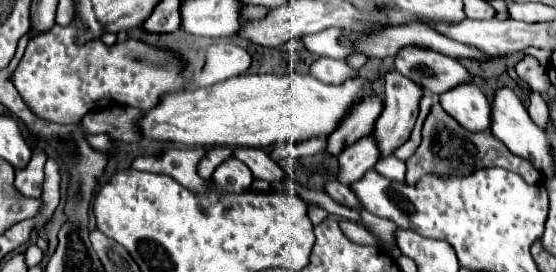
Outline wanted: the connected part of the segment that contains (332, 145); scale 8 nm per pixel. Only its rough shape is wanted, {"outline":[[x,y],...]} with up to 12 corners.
{"outline":[[372,82],[374,98],[356,104],[346,120],[328,136],[324,154],[368,136],[382,112],[380,84]]}

